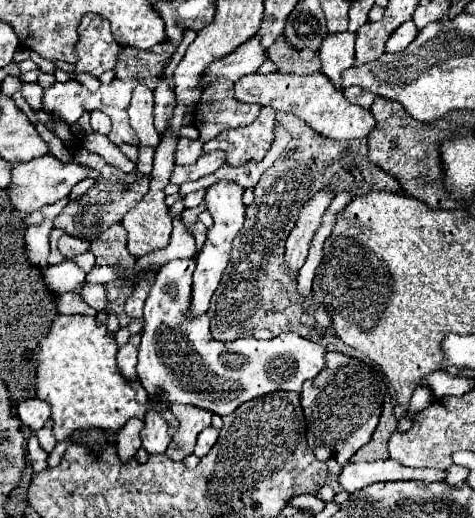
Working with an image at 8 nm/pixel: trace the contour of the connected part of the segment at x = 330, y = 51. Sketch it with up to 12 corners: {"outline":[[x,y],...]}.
{"outline":[[353,32],[327,34],[323,72],[339,88],[355,60]]}

